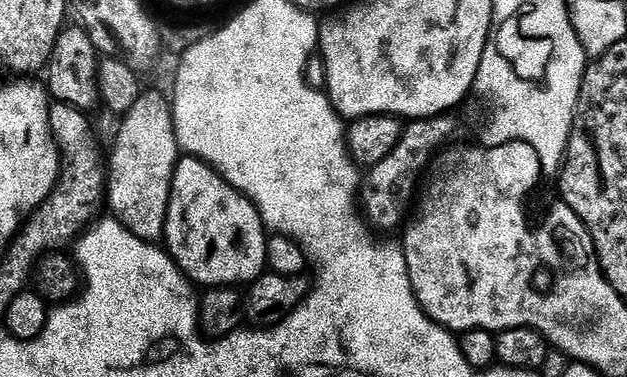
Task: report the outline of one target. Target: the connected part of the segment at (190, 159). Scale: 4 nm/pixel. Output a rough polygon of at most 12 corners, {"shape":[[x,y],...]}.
{"shape":[[181,156],[163,240],[189,281],[265,272],[264,220],[205,161]]}

